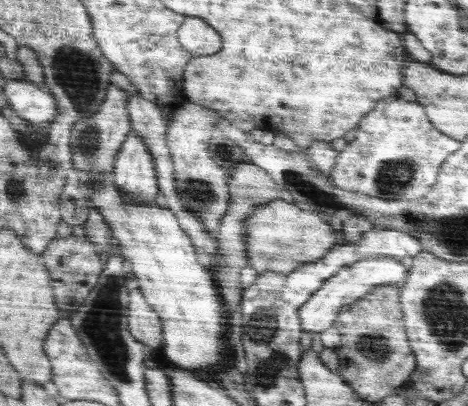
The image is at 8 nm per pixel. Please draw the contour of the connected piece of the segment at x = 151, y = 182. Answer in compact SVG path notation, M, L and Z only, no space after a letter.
M130 132L120 153L116 158L114 170L111 173L115 186L124 191L126 197L136 201L154 203L159 193L159 180L156 176L155 159L144 139Z

